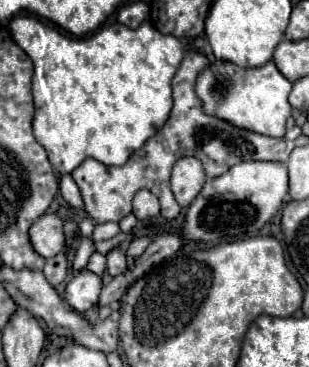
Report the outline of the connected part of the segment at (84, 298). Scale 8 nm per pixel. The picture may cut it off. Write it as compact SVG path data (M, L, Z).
M81 270L73 280L67 284L65 290L65 302L77 310L77 312L87 312L95 308L97 298L101 294L101 278L95 276L89 270Z

